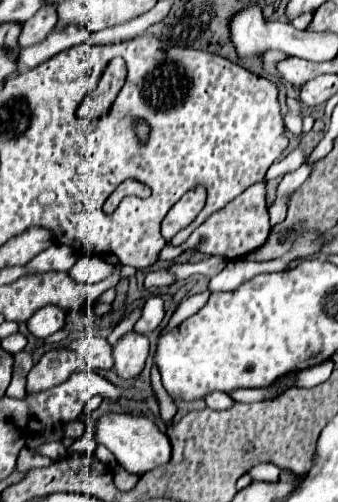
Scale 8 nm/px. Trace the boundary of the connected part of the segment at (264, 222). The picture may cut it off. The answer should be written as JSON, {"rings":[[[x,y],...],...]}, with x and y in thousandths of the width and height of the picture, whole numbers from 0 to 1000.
{"rings":[[[763,363],[763,367],[740,371],[734,378],[722,378],[710,390],[698,390],[657,418],[633,422],[598,450],[586,450],[568,462],[568,470],[544,486],[512,490],[491,478],[494,486],[473,502],[467,522],[479,522],[479,526],[509,522],[527,506],[538,506],[556,494],[692,518],[692,514],[710,514],[710,510],[734,506],[740,498],[757,498],[763,490],[775,490],[793,462],[799,462],[799,442],[793,442],[793,414],[787,414],[787,375],[781,375],[781,363]]]}

